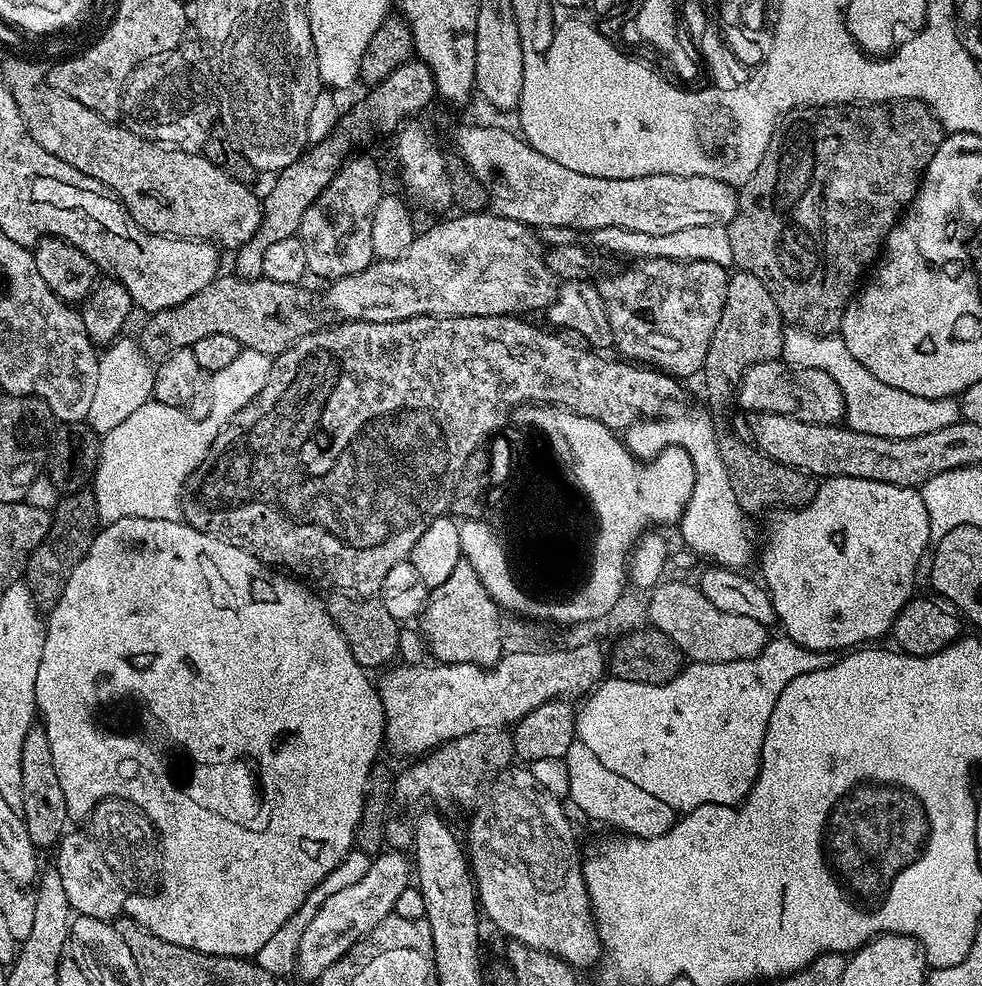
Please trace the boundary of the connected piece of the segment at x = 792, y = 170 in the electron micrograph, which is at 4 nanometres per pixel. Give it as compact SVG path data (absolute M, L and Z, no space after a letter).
M889 100L883 104L826 104L818 108L801 108L800 140L780 140L773 138L770 146L766 146L766 154L758 162L758 170L742 185L738 195L738 210L734 218L726 225L730 236L732 264L739 271L749 272L768 285L770 294L778 306L780 315L789 325L812 332L816 336L834 336L840 331L840 323L848 309L848 301L852 299L861 283L860 275L877 263L882 249L900 219L905 208L912 203L920 189L920 179L924 176L926 166L930 166L930 158L938 150L944 140L946 130L940 124L940 119L928 109L928 105L920 100Z

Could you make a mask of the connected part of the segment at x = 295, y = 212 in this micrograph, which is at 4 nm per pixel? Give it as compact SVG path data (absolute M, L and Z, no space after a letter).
M339 134L326 137L322 142L311 145L299 160L286 166L281 172L275 173L272 189L262 196L262 211L260 225L256 233L250 237L241 248L235 249L236 268L235 275L243 280L258 280L264 275L262 270L262 254L270 250L274 242L282 242L282 238L290 238L300 231L302 214L322 194L322 190L340 170L348 152L348 140Z

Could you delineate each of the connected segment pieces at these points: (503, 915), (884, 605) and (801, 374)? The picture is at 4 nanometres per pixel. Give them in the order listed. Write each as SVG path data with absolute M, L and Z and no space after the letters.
M509 766L495 777L487 785L486 791L483 793L484 801L476 808L476 813L472 816L472 825L468 828L468 840L466 836L466 850L470 855L470 867L473 871L476 882L476 895L478 903L482 909L483 915L501 932L504 936L509 936L509 941L524 944L527 948L534 950L542 950L556 956L559 960L565 960L572 965L573 969L588 968L592 963L599 961L602 956L600 947L600 936L596 932L596 922L592 918L592 903L588 897L586 890L586 882L584 881L584 866L582 856L576 853L577 833L573 832L570 822L566 820L562 814L561 797L548 793L546 789L538 784L534 774L527 767L516 768L517 766Z
M829 476L817 487L814 498L803 508L795 510L776 510L767 517L768 525L764 528L764 553L758 556L760 572L764 588L771 593L776 619L783 635L789 640L798 642L798 646L806 646L815 652L843 653L861 646L871 645L879 636L887 637L892 631L892 624L900 611L913 599L912 587L916 584L916 571L920 568L920 559L930 548L930 518L926 514L926 502L914 488L899 488L886 482L874 482L866 478L846 478L845 476Z
M780 360L750 366L740 380L738 404L744 412L769 412L798 418L798 422L839 425L845 419L842 390L830 374L820 369L793 367Z

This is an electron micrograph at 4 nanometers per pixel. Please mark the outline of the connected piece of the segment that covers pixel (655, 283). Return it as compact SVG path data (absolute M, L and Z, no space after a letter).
M652 256L637 259L613 276L605 275L598 287L610 314L615 351L669 376L697 375L706 362L710 338L718 330L718 318L722 318L729 275L729 269L718 262L681 262Z

